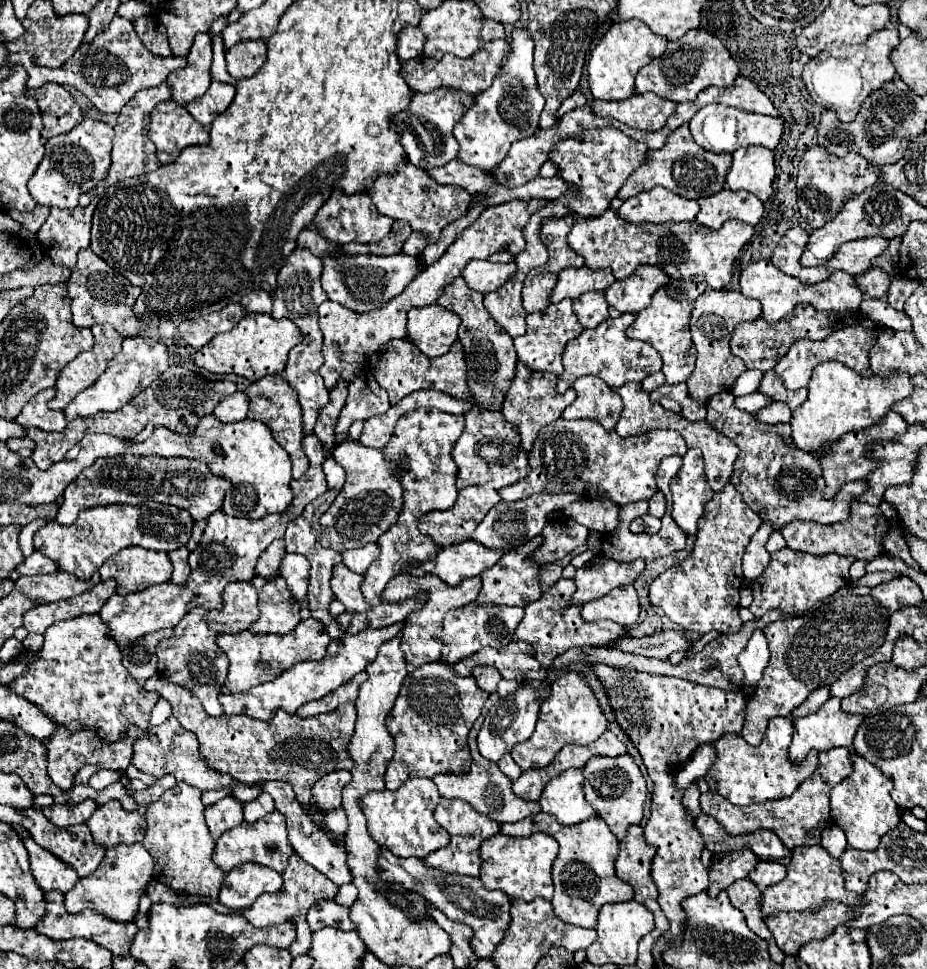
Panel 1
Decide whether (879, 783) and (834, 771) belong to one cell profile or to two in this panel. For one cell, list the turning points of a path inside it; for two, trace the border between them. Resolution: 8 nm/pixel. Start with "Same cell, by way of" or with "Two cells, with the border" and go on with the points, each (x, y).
Two cells, with the border (830, 823), (829, 794), (832, 787), (846, 779), (853, 771), (852, 760), (850, 759), (852, 751)

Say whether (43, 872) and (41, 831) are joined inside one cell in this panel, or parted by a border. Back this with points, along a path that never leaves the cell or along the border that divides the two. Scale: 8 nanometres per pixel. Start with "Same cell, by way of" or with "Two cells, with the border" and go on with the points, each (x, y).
Two cells, with the border (30, 836), (40, 847), (44, 847), (61, 862), (64, 862), (65, 866), (73, 867), (79, 878)

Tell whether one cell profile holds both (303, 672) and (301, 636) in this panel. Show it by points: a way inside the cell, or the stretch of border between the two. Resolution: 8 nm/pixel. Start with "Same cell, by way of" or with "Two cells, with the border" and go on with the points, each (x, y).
Two cells, with the border (265, 683), (277, 679), (280, 675), (284, 674), (284, 671), (288, 671), (288, 669), (296, 666), (296, 663), (321, 661), (326, 656), (331, 640)

